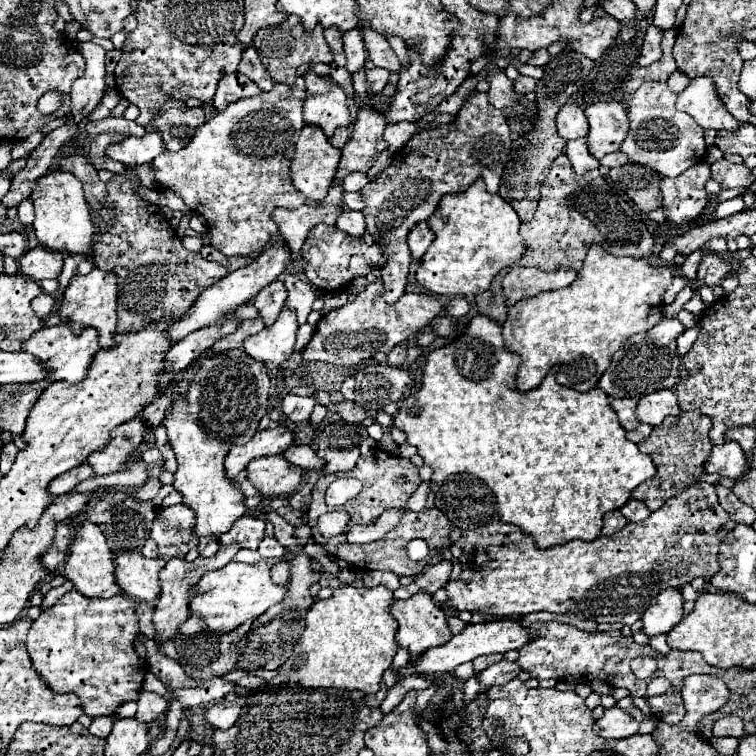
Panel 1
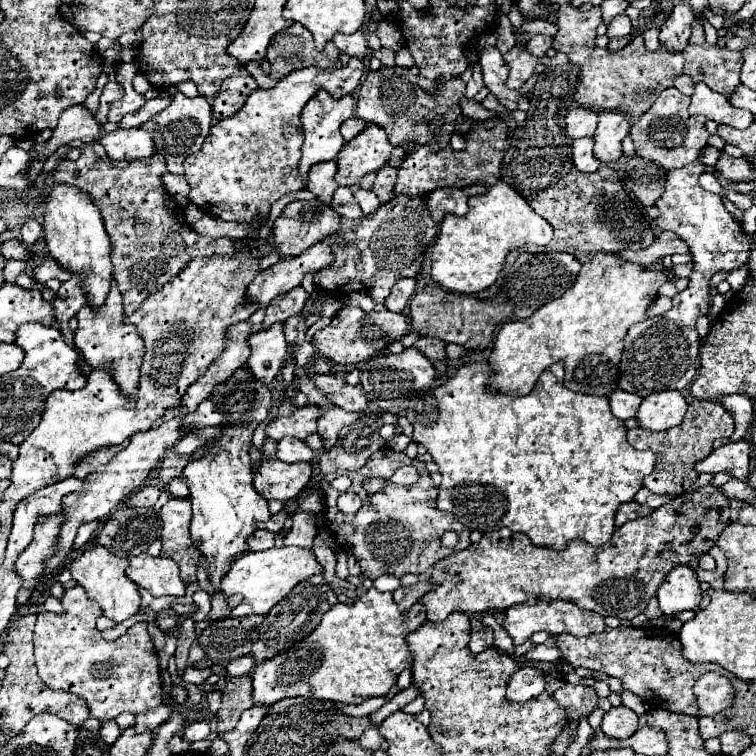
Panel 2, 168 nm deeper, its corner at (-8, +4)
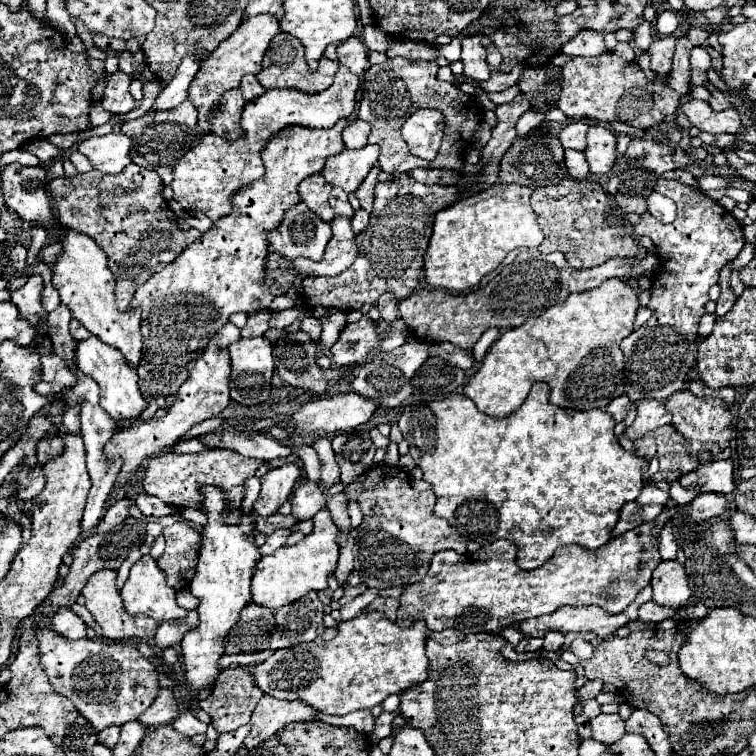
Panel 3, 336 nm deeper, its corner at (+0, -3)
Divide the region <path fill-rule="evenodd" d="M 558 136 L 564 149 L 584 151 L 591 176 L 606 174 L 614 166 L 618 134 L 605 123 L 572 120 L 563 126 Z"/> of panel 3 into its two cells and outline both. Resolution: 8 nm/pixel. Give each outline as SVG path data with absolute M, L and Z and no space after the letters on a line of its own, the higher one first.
M572 120L563 126L558 136L564 149L583 151L587 145L588 120Z
M590 122L587 133L587 145L584 155L589 165L591 176L606 174L614 166L617 155L618 134L605 123Z

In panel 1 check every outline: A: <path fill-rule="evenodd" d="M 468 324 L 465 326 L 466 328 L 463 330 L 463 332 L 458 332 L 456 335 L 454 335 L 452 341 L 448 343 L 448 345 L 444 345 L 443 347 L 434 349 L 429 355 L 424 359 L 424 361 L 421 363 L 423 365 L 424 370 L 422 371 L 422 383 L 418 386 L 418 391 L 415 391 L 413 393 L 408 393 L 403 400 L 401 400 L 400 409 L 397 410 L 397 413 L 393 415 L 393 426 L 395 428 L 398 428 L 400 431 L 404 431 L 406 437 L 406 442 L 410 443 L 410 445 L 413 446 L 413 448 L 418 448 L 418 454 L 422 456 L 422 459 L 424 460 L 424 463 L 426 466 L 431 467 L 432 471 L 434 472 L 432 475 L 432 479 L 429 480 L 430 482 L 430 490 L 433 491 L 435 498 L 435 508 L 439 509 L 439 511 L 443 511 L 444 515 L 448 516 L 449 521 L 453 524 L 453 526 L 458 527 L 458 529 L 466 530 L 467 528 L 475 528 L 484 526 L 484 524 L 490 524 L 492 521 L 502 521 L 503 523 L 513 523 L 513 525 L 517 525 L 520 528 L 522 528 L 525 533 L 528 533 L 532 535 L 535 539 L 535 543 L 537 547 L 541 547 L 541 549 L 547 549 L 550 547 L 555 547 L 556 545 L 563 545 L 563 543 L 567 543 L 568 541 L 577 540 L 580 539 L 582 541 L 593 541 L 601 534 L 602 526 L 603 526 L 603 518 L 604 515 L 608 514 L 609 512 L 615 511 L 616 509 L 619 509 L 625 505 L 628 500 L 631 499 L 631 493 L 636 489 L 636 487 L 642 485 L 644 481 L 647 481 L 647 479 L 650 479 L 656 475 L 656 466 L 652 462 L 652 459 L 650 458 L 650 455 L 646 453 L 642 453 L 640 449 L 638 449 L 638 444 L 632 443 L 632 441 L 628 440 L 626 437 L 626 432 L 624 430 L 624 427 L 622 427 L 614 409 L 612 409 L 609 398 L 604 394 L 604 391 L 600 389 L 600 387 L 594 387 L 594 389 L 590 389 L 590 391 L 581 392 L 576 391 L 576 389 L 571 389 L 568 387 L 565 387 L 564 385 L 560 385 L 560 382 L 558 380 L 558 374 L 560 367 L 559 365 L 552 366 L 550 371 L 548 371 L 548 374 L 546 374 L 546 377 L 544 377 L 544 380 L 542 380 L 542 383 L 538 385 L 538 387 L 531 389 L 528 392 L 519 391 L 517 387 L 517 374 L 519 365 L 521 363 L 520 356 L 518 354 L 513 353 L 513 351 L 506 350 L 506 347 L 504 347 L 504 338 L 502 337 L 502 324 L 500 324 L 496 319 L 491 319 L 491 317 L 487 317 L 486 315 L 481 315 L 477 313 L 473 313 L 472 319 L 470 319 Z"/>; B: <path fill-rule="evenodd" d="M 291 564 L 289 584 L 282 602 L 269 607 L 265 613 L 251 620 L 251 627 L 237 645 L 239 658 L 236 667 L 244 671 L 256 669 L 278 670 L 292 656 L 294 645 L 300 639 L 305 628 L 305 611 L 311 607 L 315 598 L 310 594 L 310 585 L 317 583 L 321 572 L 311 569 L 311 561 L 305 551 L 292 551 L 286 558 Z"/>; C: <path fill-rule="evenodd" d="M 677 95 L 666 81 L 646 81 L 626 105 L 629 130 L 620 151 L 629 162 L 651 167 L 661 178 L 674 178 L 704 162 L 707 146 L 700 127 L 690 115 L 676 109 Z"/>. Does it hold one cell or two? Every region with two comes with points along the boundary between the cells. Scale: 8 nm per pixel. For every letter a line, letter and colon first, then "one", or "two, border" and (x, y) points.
A: one
B: one
C: one

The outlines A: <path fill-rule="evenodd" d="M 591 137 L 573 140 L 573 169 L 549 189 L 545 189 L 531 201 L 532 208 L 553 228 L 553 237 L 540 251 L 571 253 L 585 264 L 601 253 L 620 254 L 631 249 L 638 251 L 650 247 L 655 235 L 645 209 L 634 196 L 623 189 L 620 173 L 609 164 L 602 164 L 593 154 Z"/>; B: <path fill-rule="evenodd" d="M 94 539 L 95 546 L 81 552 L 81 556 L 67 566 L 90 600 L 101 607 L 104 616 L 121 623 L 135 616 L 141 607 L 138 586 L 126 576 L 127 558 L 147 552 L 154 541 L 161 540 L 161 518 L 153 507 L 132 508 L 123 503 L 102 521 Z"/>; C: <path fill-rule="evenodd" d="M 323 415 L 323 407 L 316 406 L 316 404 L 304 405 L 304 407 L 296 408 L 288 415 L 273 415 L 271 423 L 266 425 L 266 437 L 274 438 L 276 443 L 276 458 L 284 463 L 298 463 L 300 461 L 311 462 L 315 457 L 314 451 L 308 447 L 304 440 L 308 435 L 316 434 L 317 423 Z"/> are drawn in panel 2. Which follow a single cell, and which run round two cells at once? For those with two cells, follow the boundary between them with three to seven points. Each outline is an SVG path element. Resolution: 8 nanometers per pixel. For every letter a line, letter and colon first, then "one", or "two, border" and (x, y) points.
A: two, border (603, 164), (592, 172), (583, 172), (573, 168)
B: two, border (95, 544), (103, 546), (113, 555), (126, 558)
C: two, border (303, 440), (287, 435), (277, 441)

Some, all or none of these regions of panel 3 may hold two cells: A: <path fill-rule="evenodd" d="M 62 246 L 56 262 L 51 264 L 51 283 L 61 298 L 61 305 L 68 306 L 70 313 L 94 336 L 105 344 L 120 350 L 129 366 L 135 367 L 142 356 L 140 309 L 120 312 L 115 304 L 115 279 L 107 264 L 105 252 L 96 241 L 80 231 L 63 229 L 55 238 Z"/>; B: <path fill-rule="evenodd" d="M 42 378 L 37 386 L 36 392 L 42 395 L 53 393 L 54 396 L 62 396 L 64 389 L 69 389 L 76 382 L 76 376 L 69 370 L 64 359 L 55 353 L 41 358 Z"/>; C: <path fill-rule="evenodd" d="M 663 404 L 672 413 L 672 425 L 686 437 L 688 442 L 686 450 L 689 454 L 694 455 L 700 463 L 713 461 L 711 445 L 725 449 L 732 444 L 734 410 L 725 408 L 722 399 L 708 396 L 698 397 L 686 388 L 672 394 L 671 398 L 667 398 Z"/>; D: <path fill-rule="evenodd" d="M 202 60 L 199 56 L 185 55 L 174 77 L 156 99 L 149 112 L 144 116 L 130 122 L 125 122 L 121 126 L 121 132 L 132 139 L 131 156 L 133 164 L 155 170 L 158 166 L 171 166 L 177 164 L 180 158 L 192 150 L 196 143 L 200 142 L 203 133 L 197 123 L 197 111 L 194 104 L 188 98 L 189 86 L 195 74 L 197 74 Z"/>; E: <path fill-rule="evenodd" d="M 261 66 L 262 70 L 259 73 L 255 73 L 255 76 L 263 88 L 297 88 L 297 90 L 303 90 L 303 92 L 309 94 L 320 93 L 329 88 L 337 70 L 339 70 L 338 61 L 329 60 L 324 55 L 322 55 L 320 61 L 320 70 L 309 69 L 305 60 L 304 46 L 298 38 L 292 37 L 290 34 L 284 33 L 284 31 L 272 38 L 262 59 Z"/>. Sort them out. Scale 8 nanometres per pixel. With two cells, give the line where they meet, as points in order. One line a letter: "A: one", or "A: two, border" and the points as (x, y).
A: one
B: one
C: one
D: two, border (188, 99), (175, 107), (149, 112)
E: one

